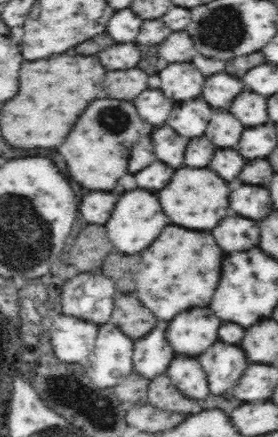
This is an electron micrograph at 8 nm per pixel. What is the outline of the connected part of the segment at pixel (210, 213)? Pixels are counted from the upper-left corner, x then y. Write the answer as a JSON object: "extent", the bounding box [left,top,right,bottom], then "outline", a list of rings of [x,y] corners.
{"extent":[157,167,229,231],"outline":[[[183,167],[177,169],[169,181],[169,185],[161,191],[157,191],[157,197],[161,201],[161,207],[165,215],[171,219],[171,223],[197,229],[197,231],[209,231],[219,225],[223,217],[227,217],[229,209],[229,187],[227,183],[215,173],[207,169],[191,169]]]}

